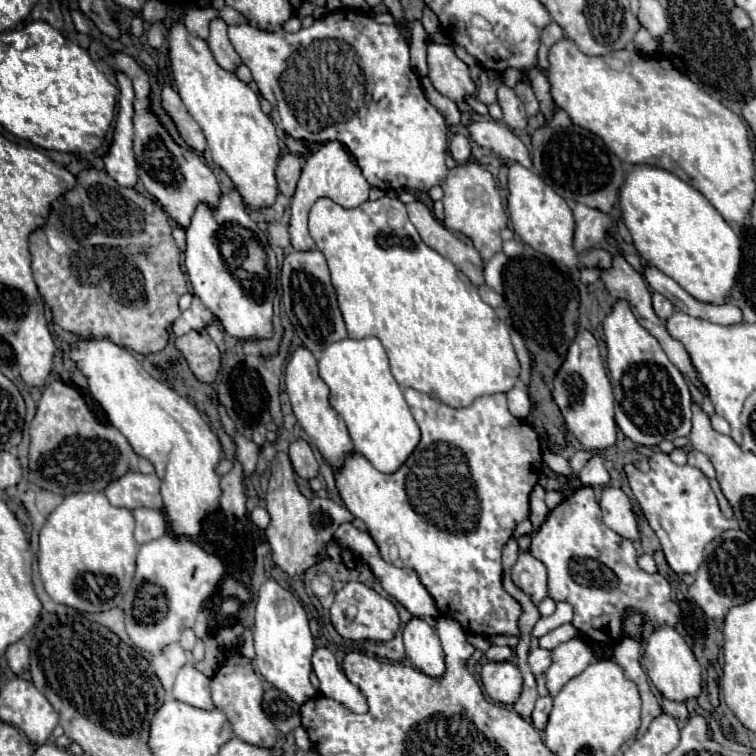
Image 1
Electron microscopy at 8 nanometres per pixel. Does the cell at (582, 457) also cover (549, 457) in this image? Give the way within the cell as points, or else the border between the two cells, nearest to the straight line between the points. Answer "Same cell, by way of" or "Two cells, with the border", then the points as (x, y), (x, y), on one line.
Two cells, with the border (568, 457), (570, 473), (573, 474), (573, 477)

